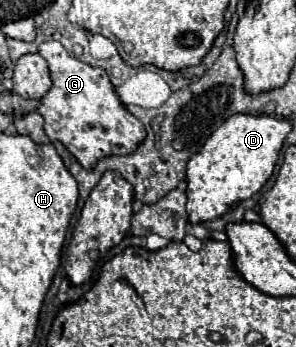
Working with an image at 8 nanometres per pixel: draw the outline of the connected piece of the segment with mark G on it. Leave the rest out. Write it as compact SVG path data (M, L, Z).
M45 40L39 54L49 62L51 90L41 98L39 114L45 118L45 134L51 142L59 140L81 162L83 168L93 168L95 162L111 154L131 154L145 138L143 124L131 116L115 94L113 84L103 68L93 68L73 56L57 40Z

